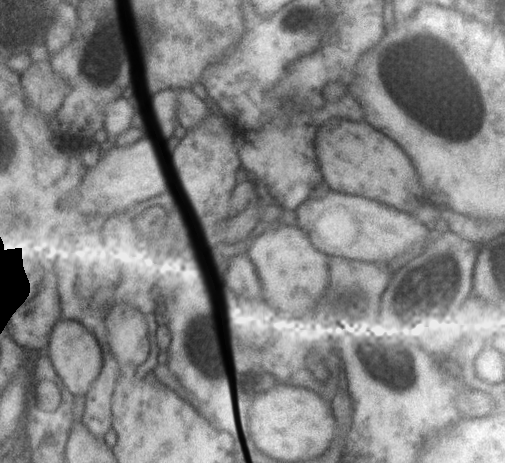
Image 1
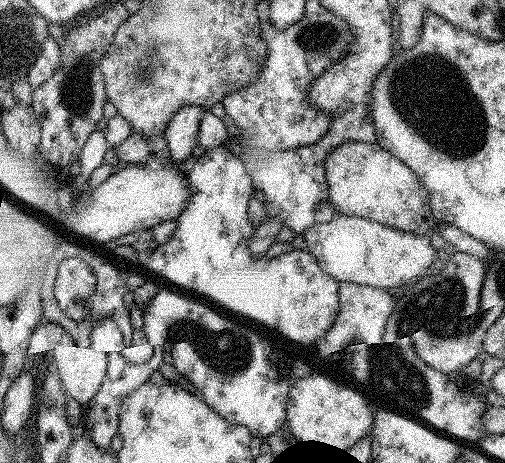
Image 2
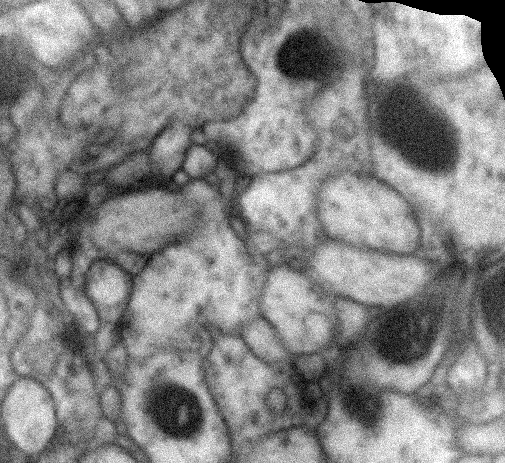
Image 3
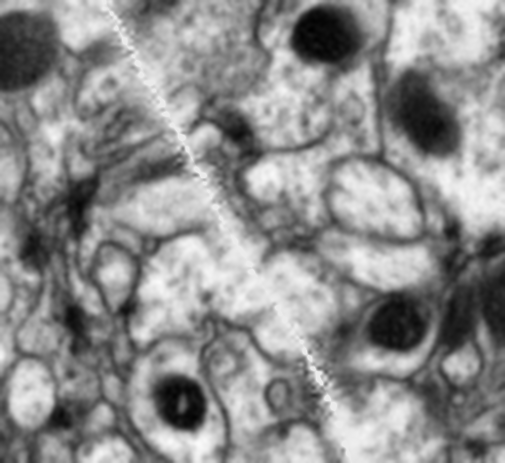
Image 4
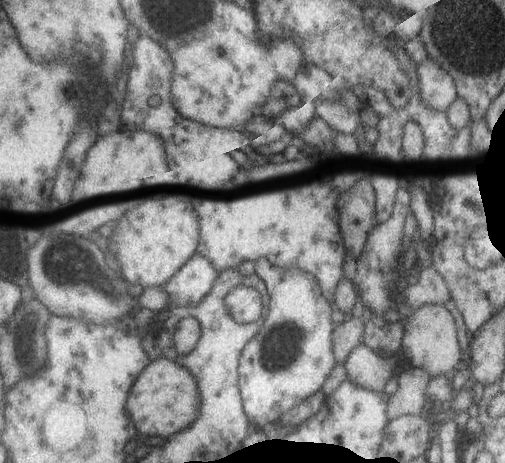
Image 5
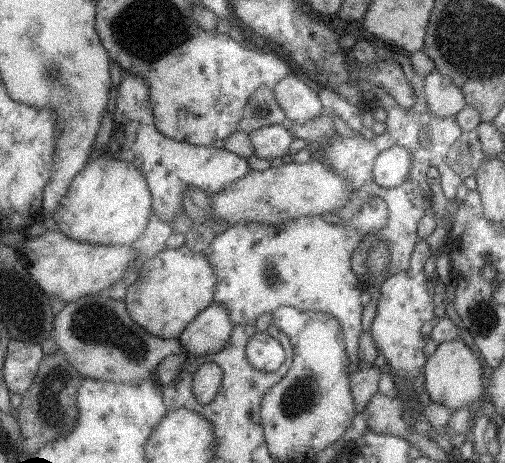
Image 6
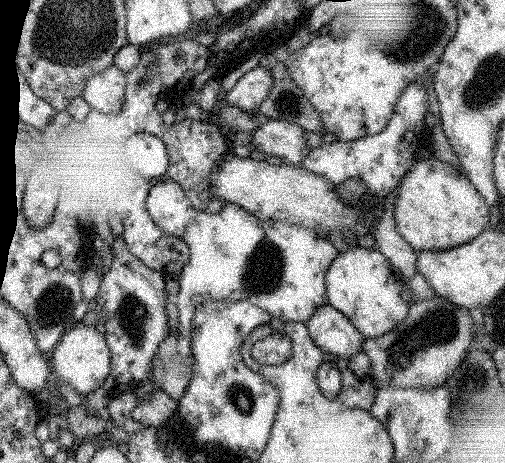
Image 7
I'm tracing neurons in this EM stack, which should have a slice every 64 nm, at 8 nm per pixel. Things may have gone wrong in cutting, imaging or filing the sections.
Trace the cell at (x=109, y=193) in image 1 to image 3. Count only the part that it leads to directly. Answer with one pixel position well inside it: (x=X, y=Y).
(x=145, y=222)

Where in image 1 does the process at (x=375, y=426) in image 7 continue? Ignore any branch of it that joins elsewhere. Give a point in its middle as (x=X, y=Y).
(x=289, y=425)

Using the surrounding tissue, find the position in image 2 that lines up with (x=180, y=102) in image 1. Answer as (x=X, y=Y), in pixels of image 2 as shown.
(x=199, y=120)

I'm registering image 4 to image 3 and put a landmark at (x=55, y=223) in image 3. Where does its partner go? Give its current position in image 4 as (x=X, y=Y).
(x=66, y=204)

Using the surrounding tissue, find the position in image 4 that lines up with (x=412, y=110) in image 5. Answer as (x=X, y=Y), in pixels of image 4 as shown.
(x=74, y=122)

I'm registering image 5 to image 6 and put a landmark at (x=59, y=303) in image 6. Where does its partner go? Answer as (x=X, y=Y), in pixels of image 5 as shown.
(x=37, y=241)

